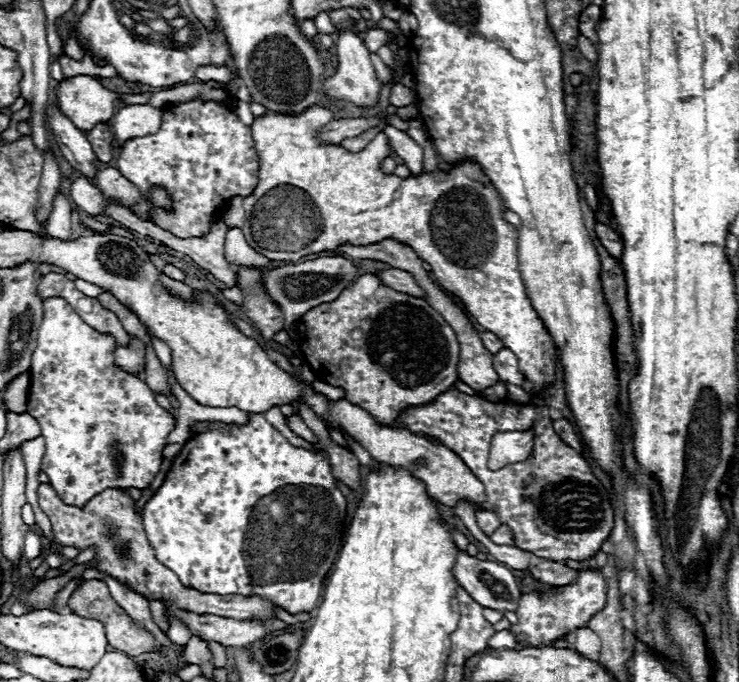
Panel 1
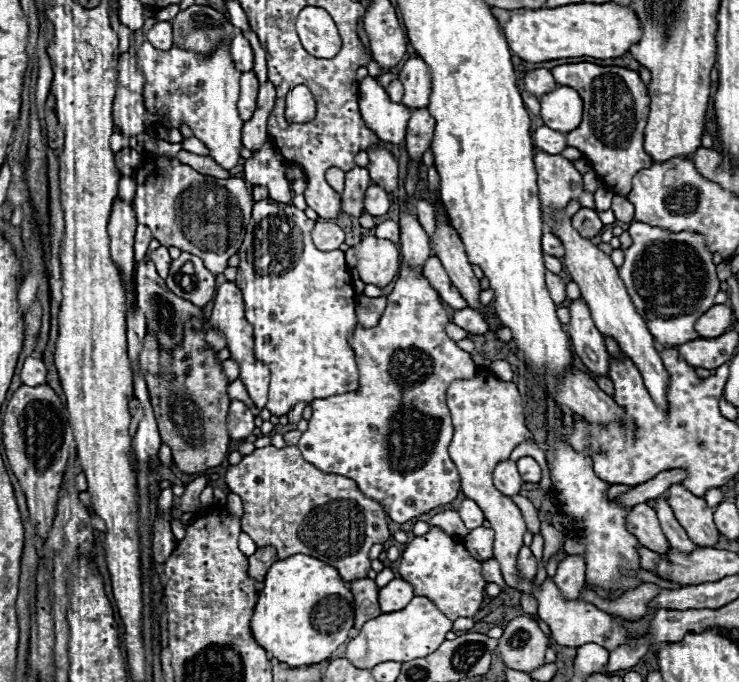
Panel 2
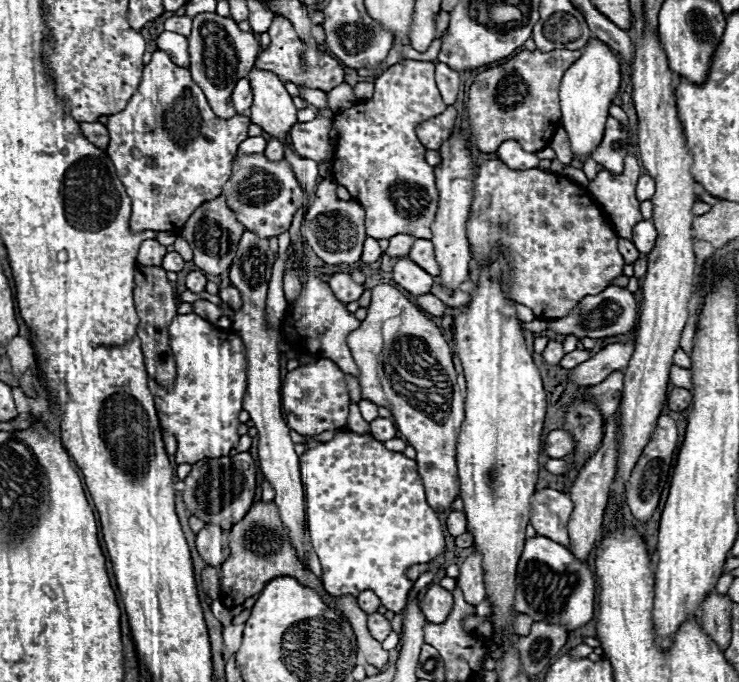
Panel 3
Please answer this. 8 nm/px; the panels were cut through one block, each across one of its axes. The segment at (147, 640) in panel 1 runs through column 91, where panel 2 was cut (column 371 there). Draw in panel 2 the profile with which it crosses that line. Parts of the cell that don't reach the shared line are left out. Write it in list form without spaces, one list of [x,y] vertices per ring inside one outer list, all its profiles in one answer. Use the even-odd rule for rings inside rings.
[[[360,578],[350,582],[350,590],[354,594],[354,628],[360,630],[366,620],[382,614],[378,606],[378,586],[370,578]]]

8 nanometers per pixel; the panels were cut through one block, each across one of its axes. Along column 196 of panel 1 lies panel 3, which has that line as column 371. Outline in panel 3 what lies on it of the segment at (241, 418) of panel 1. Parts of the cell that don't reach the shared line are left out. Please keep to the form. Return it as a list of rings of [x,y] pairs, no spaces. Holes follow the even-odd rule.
[[[360,400],[358,406],[360,406],[360,412],[362,412],[362,416],[364,416],[366,422],[372,422],[372,420],[378,418],[378,406],[376,404],[372,404],[368,400]]]

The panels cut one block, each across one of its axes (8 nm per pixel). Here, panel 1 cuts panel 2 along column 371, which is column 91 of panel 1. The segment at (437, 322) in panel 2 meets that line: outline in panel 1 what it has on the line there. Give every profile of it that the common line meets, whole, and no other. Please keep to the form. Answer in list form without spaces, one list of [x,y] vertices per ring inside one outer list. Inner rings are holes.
[[[44,300],[44,320],[40,324],[40,332],[38,332],[38,346],[36,346],[36,352],[32,354],[32,376],[30,376],[30,394],[28,394],[28,414],[32,414],[38,424],[40,424],[40,430],[42,430],[42,436],[46,440],[46,454],[42,458],[42,472],[48,476],[48,482],[50,486],[56,490],[56,494],[62,498],[64,504],[68,506],[84,506],[92,496],[96,496],[98,492],[106,490],[106,488],[146,488],[152,484],[154,476],[158,474],[160,470],[160,464],[162,464],[162,448],[166,446],[166,438],[168,434],[174,430],[174,424],[176,420],[156,404],[156,398],[154,398],[154,392],[146,386],[144,380],[140,380],[138,376],[132,376],[120,368],[114,366],[114,338],[110,334],[102,334],[94,328],[90,328],[74,310],[72,306],[66,302],[66,300]]]

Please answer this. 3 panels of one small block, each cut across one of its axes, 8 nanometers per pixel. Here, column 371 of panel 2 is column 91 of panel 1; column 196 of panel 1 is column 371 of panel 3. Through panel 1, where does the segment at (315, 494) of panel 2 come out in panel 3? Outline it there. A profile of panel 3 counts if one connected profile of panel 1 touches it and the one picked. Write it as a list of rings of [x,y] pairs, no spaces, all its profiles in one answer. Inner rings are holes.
[[[364,590],[358,596],[358,606],[368,614],[368,612],[376,612],[380,608],[380,598],[372,592],[372,590]]]

